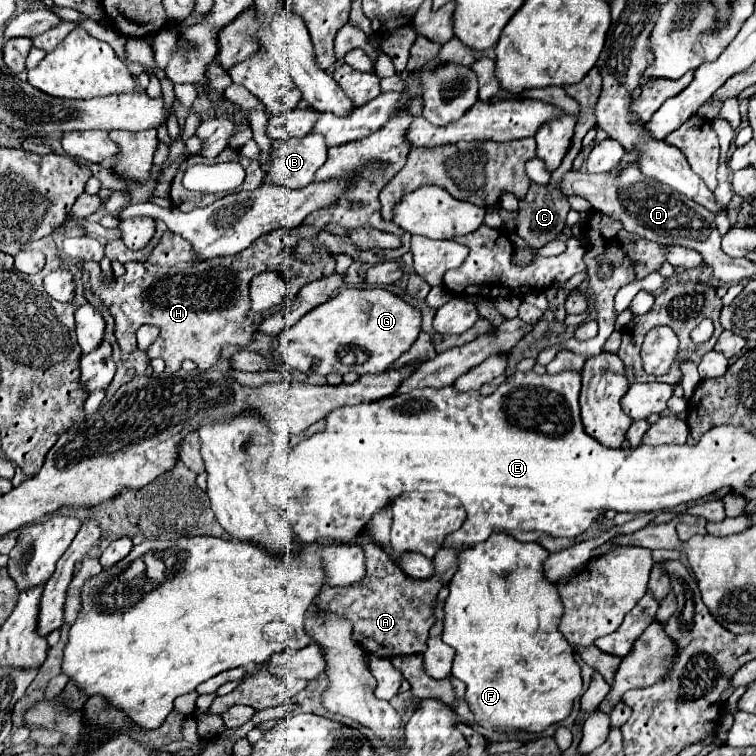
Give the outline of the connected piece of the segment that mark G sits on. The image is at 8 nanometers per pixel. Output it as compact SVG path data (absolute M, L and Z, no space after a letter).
M343 289L333 299L325 301L323 305L309 311L301 321L283 329L273 341L273 355L279 363L287 365L289 369L297 369L301 373L319 373L327 377L329 373L345 375L349 371L357 375L365 373L383 373L391 363L395 363L409 347L415 343L421 331L421 313L407 305L403 299L393 295L387 289Z

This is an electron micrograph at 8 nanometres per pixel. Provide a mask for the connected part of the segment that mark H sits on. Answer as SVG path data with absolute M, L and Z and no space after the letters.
M313 227L277 229L253 241L253 247L247 247L241 255L197 263L197 257L193 255L189 243L167 231L145 263L128 262L125 265L125 275L113 279L107 285L99 263L87 261L83 269L91 275L93 293L99 295L103 305L115 317L115 337L123 351L135 351L135 331L141 325L157 325L160 329L159 336L147 350L151 359L163 357L167 363L167 373L177 373L185 359L191 359L201 371L205 371L213 365L217 349L225 345L247 345L253 339L261 317L273 313L273 309L269 313L251 311L249 285L255 275L263 271L279 271L289 283L291 297L305 283L335 273L335 261L325 253L321 253L321 263L315 265L305 265L297 259L289 259L285 249L295 247L301 237L313 239Z

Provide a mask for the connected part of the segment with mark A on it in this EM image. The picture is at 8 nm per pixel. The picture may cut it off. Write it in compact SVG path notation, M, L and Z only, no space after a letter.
M363 531L357 537L349 539L349 541L339 541L339 539L331 539L331 537L321 537L317 539L319 545L361 545L365 551L365 567L367 573L361 581L347 585L347 587L339 587L335 591L345 591L335 595L331 601L325 603L325 597L321 597L319 607L321 611L329 611L329 613L345 613L347 619L353 621L353 639L365 647L365 651L373 653L373 655L381 655L381 657L395 657L395 655L417 655L425 651L425 643L429 637L429 629L435 623L435 599L439 589L443 587L443 583L451 581L453 575L457 573L457 559L461 555L461 551L469 549L469 545L459 545L459 547L441 547L441 551L437 551L433 563L437 567L437 579L409 579L409 575L405 575L395 563L393 559L387 555L387 551L383 547L379 547L375 543L375 539Z

